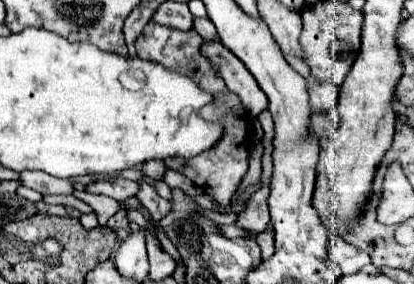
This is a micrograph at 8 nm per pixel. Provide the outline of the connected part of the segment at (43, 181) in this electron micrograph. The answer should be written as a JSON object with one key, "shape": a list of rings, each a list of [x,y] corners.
{"shape":[[[20,172],[22,186],[28,186],[40,194],[74,194],[74,178],[56,178],[46,172]]]}

